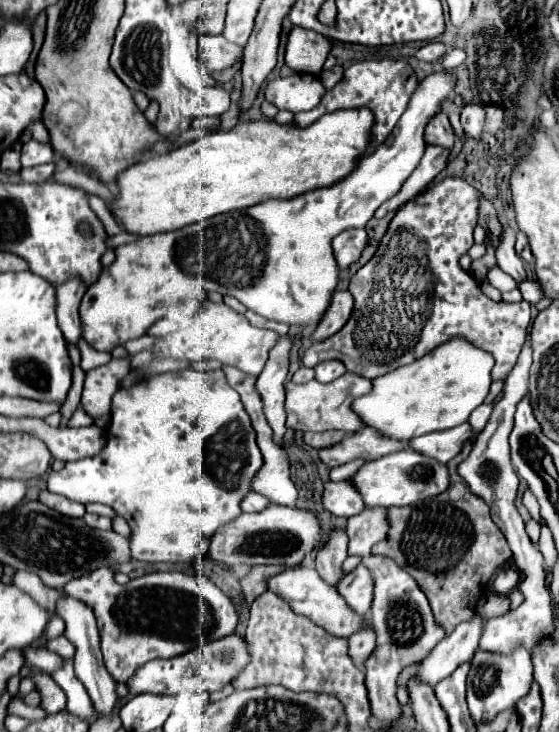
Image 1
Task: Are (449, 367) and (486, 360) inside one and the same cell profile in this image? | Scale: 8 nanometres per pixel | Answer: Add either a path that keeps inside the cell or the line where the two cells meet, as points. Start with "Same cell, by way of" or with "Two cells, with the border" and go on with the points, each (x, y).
Same cell, by way of (468, 367)

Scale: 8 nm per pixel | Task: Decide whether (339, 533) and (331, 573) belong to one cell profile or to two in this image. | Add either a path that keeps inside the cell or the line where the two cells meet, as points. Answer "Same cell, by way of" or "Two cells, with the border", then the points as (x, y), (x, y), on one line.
Same cell, by way of (328, 563)

